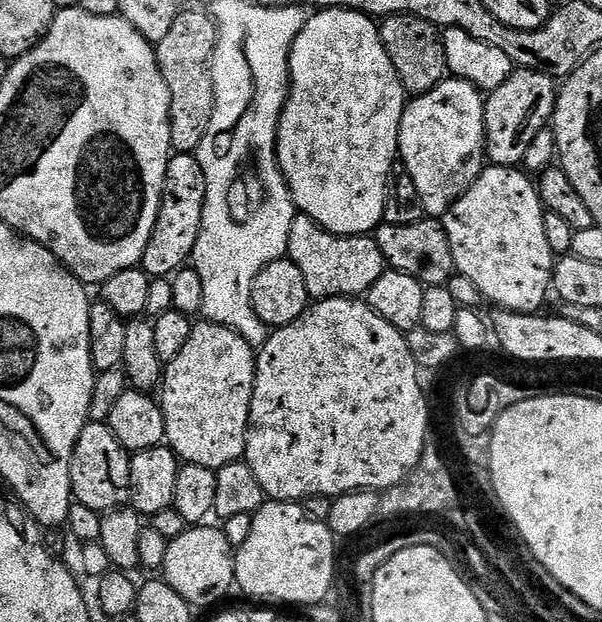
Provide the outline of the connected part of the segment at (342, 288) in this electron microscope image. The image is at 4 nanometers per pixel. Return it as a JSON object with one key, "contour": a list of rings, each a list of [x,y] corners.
{"contour":[[[300,214],[291,222],[287,256],[295,266],[299,266],[299,274],[303,274],[303,282],[307,282],[307,290],[314,301],[364,297],[372,284],[387,270],[383,254],[372,235],[336,236],[334,232],[320,228],[311,218]]]}

